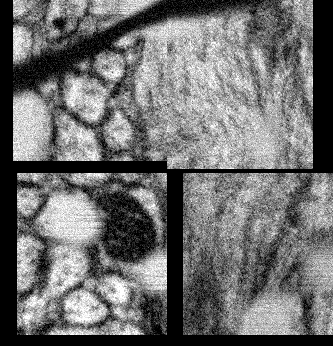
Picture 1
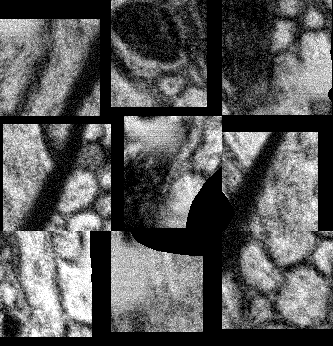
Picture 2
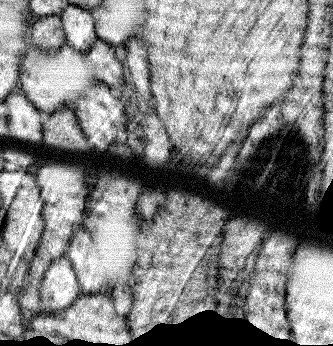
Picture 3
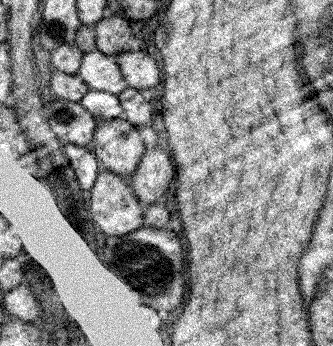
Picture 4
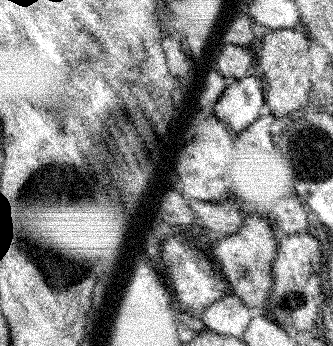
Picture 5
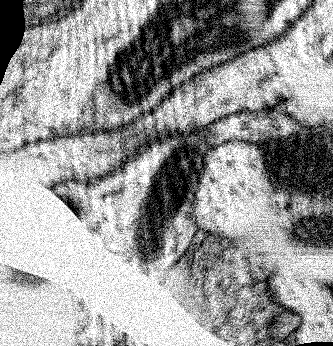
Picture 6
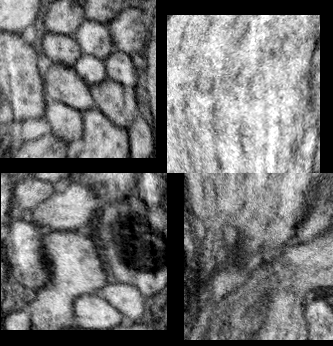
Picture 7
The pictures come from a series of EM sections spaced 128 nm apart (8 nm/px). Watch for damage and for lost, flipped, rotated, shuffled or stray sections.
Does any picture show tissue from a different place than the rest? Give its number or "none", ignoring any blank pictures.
6

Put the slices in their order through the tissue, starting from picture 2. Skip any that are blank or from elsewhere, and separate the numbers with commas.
2, 4, 1, 7, 3, 5

